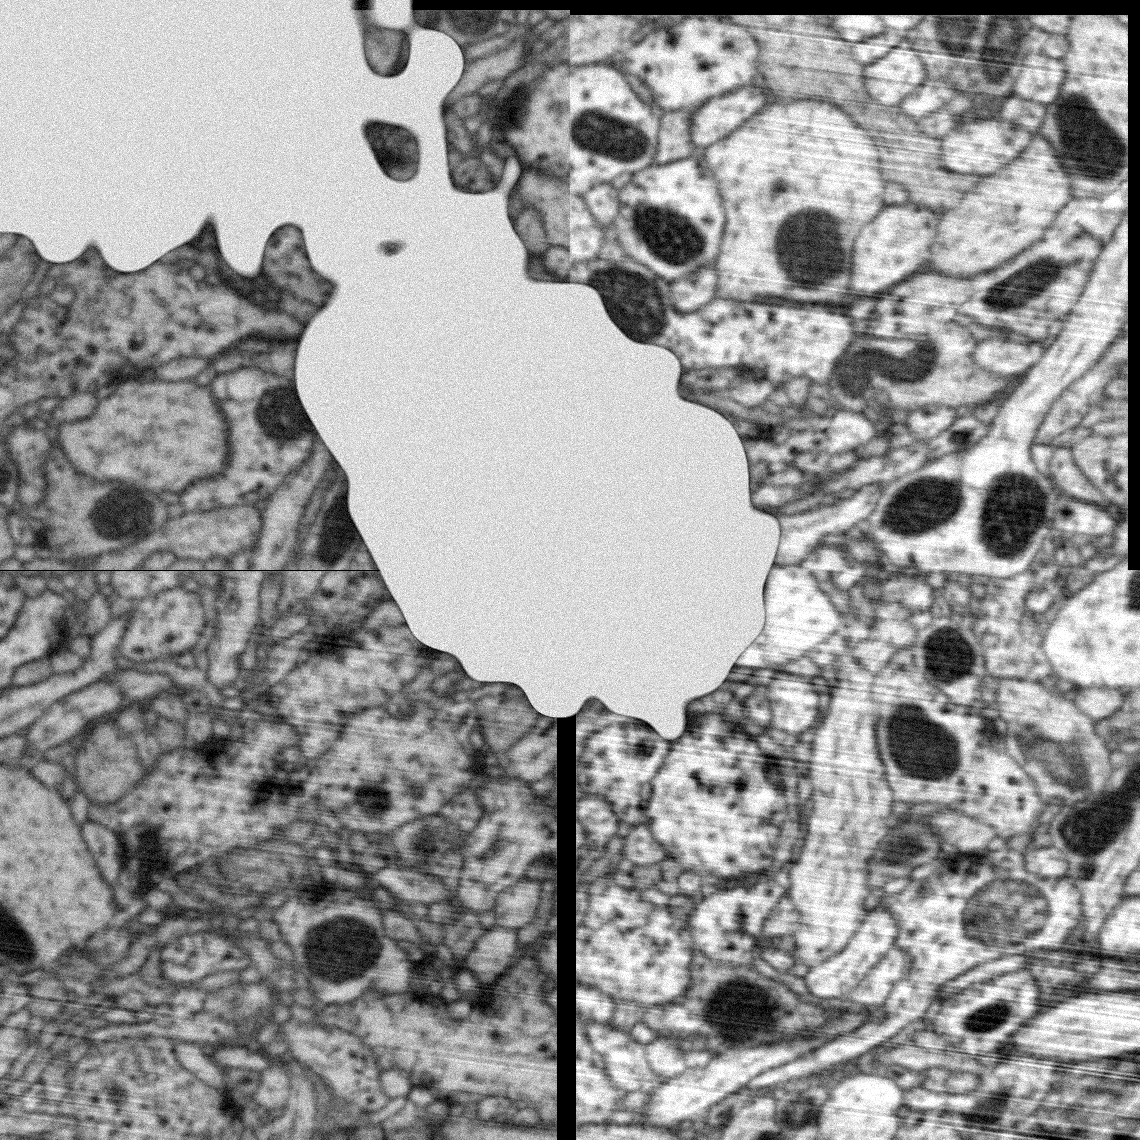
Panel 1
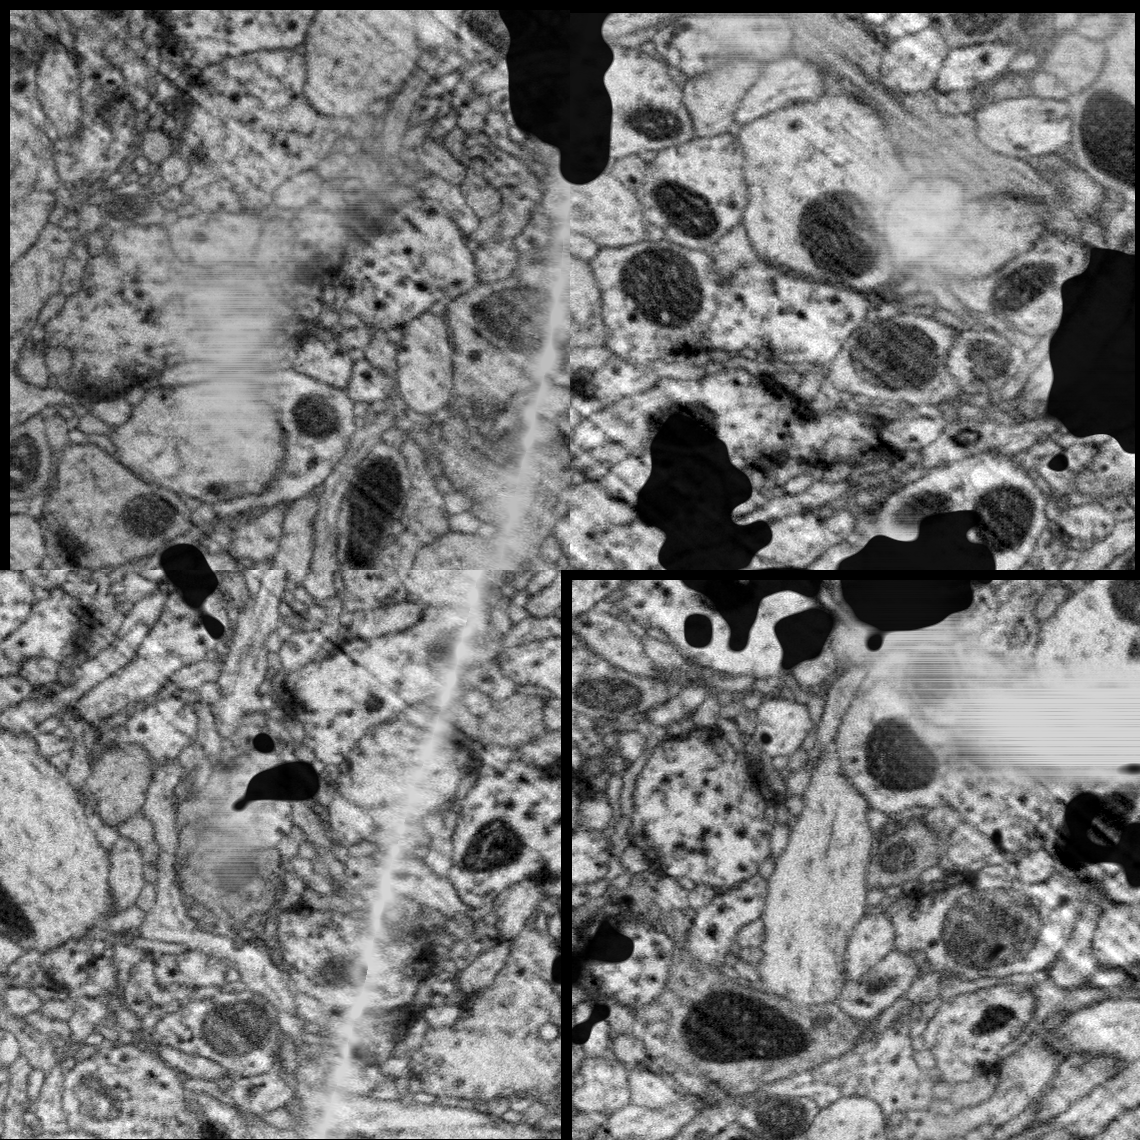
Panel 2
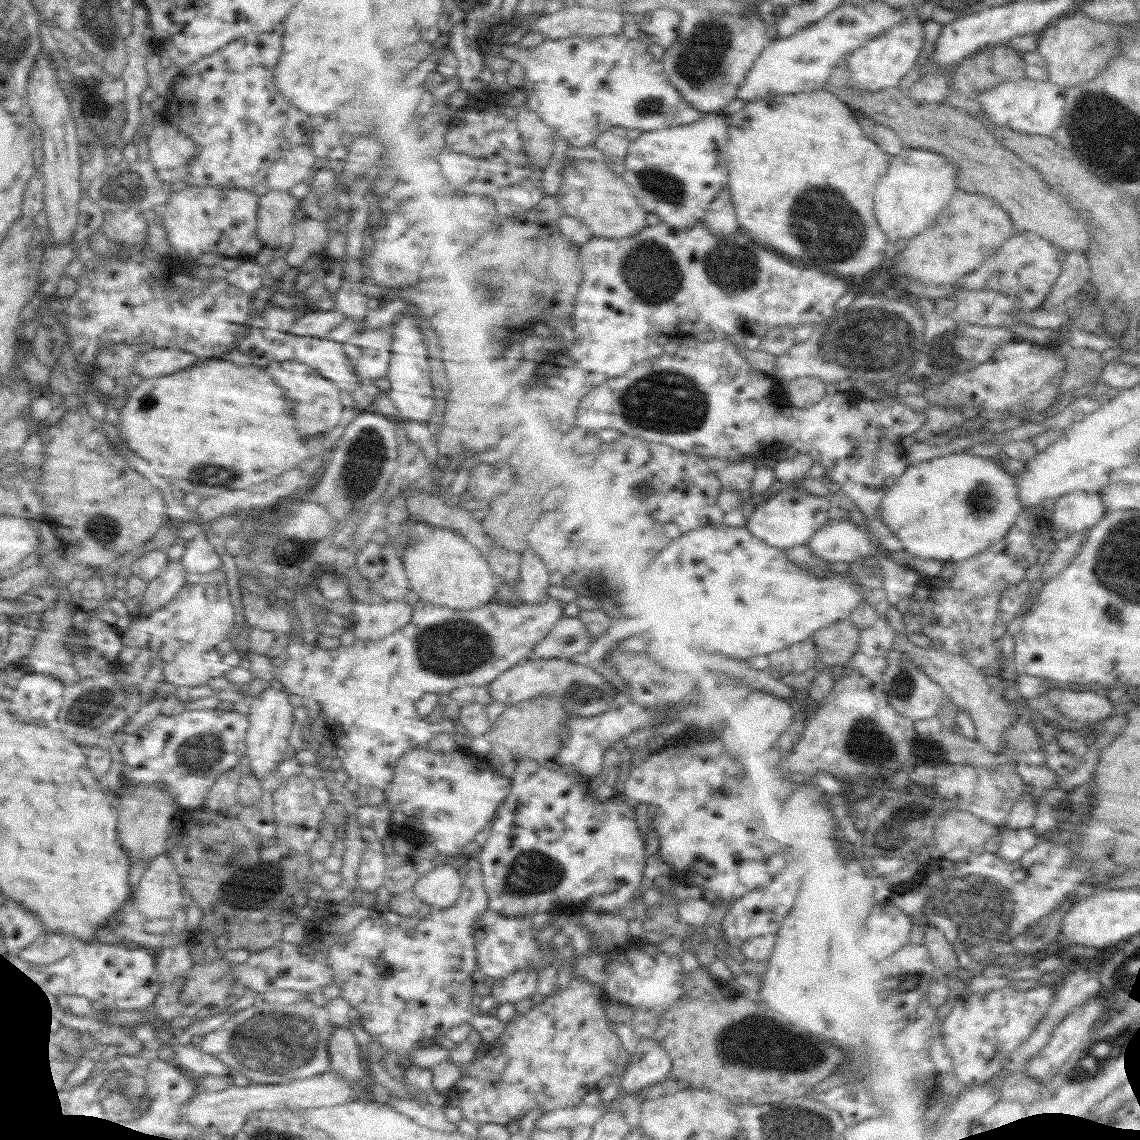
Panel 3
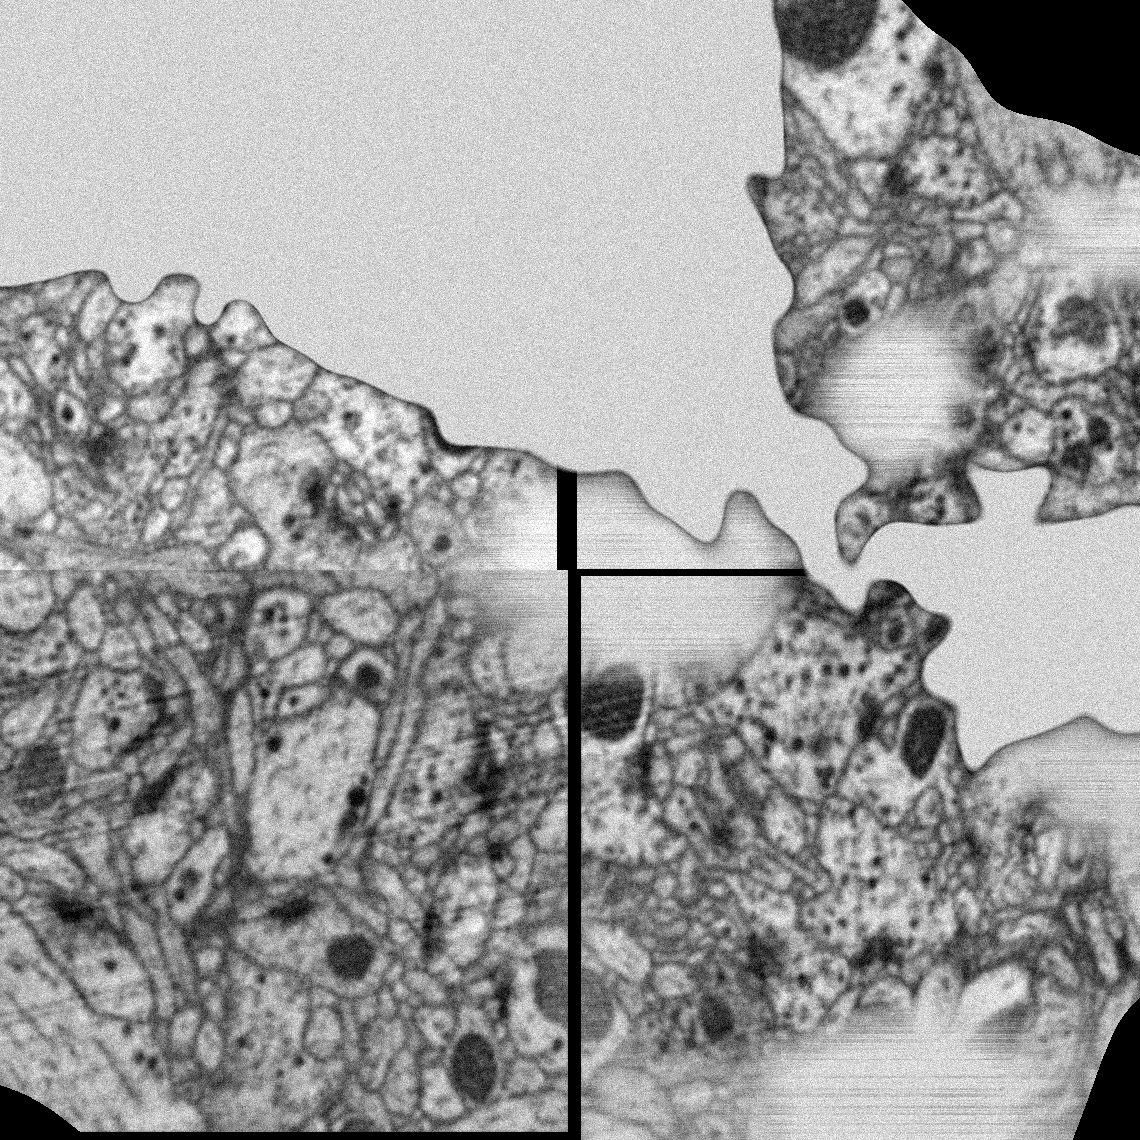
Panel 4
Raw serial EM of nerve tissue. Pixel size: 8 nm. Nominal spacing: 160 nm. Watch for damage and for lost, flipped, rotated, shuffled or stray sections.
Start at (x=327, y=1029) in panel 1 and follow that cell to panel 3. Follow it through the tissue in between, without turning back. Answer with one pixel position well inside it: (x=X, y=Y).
(x=434, y=1116)

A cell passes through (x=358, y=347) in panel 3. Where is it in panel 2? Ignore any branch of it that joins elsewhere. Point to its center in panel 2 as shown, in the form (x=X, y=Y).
(x=368, y=384)

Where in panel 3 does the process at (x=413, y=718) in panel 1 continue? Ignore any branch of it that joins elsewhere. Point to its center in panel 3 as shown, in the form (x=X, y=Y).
(x=445, y=799)

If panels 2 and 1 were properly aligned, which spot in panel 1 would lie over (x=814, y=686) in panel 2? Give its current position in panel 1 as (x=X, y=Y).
(x=830, y=674)

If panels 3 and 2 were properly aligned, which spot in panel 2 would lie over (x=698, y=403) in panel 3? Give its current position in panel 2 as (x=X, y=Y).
(x=717, y=422)

